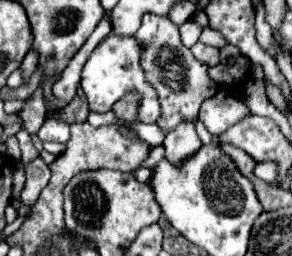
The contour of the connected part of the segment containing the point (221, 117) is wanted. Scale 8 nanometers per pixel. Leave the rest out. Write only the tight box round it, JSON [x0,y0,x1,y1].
[200,88,248,134]

